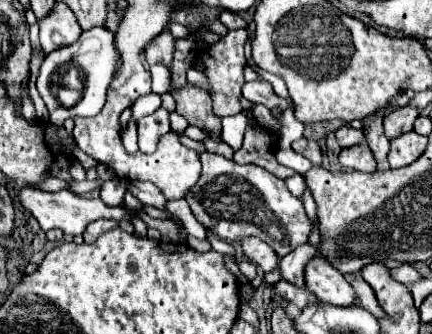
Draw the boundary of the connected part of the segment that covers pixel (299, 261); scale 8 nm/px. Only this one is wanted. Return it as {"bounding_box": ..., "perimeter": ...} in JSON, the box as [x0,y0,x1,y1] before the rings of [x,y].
{"bounding_box":[280,244,316,288],"perimeter":[[[302,244],[294,252],[284,256],[280,260],[282,278],[288,280],[290,284],[294,284],[296,288],[302,288],[304,286],[304,266],[314,254],[316,254],[316,248],[312,248],[310,244]]]}

